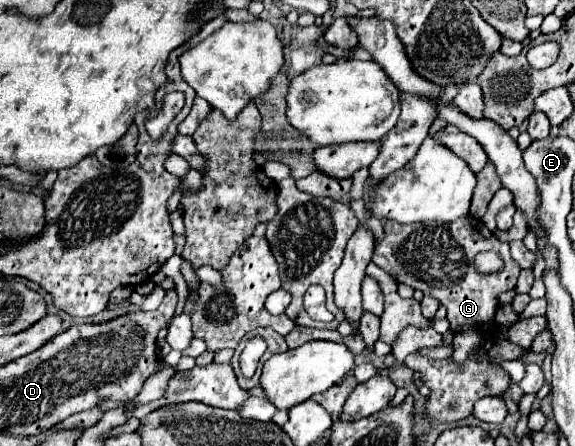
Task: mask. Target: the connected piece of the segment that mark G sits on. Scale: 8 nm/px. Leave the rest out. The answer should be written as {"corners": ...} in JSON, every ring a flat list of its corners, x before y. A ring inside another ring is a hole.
{"corners":[[462,216,460,220,454,222,422,222,422,224,400,224,396,220,386,220,384,222,384,240,376,242,372,262,382,266,388,274,392,274,400,284,408,284,414,290,422,290,426,296,432,296,440,300,440,304,448,310,448,322,450,330,456,332,482,332,488,336,498,334,496,326,496,310,498,310,498,296,510,288,516,288,516,280,520,276,520,266,518,262,512,260,510,256,510,246,506,242,500,242,484,224,482,220,476,220,472,216],[480,252,498,252,500,258,504,260,504,268,500,272,492,274,482,274,476,270,476,254]]}

